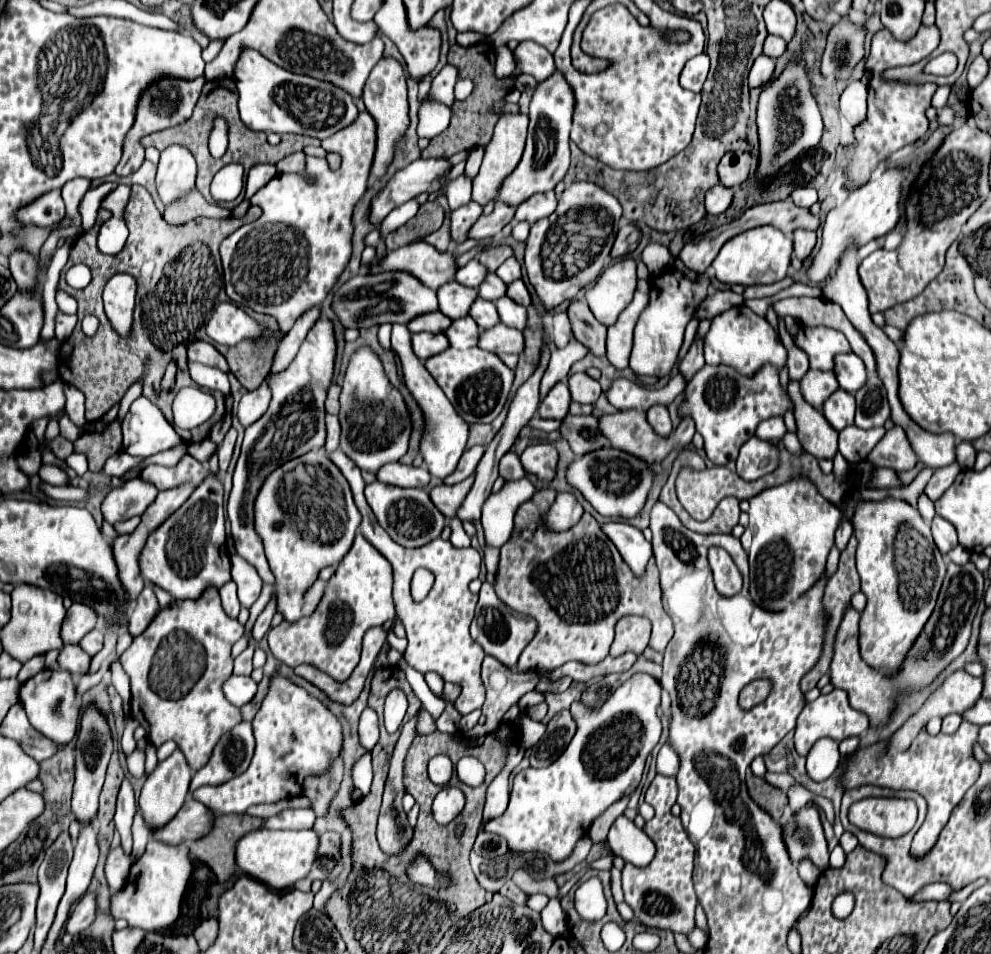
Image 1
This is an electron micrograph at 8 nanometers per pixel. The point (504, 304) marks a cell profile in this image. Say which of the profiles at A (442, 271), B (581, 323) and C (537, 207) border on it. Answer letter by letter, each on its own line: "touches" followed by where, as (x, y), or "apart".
A: apart
B: apart
C: apart

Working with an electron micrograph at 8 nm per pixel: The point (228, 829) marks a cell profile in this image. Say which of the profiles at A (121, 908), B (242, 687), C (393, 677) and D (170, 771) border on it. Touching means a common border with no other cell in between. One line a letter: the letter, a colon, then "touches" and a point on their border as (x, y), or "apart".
A: touches (190, 852)
B: apart
C: apart
D: apart

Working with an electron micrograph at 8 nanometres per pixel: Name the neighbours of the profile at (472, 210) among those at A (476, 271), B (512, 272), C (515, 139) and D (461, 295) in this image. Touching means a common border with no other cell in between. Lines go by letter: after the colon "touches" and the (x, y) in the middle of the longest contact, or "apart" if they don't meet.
A: apart
B: apart
C: touches (477, 203)
D: apart

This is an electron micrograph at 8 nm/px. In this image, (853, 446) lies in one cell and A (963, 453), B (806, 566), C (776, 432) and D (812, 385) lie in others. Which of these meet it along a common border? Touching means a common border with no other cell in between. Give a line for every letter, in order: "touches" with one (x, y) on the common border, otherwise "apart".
A: apart
B: apart
C: apart
D: apart

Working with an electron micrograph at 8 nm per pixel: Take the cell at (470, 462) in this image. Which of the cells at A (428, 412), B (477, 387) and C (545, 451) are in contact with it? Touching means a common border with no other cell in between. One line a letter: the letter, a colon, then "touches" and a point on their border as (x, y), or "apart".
A: touches (456, 466)
B: apart
C: apart

